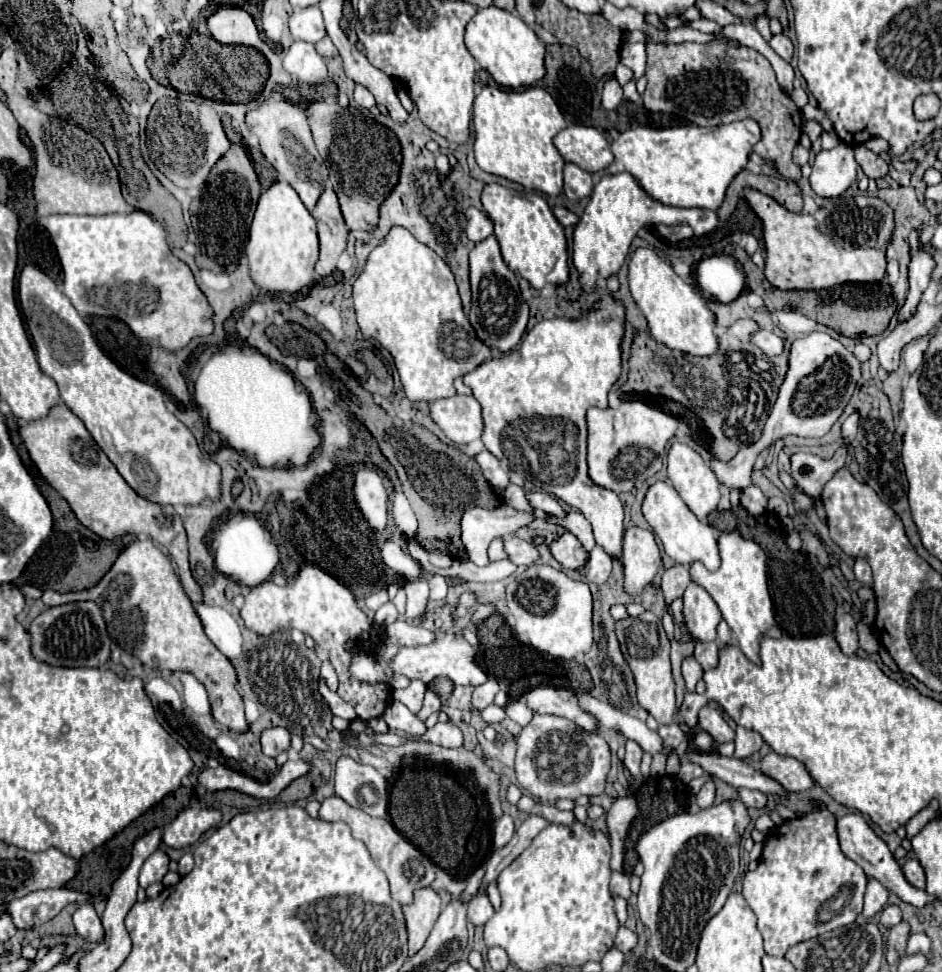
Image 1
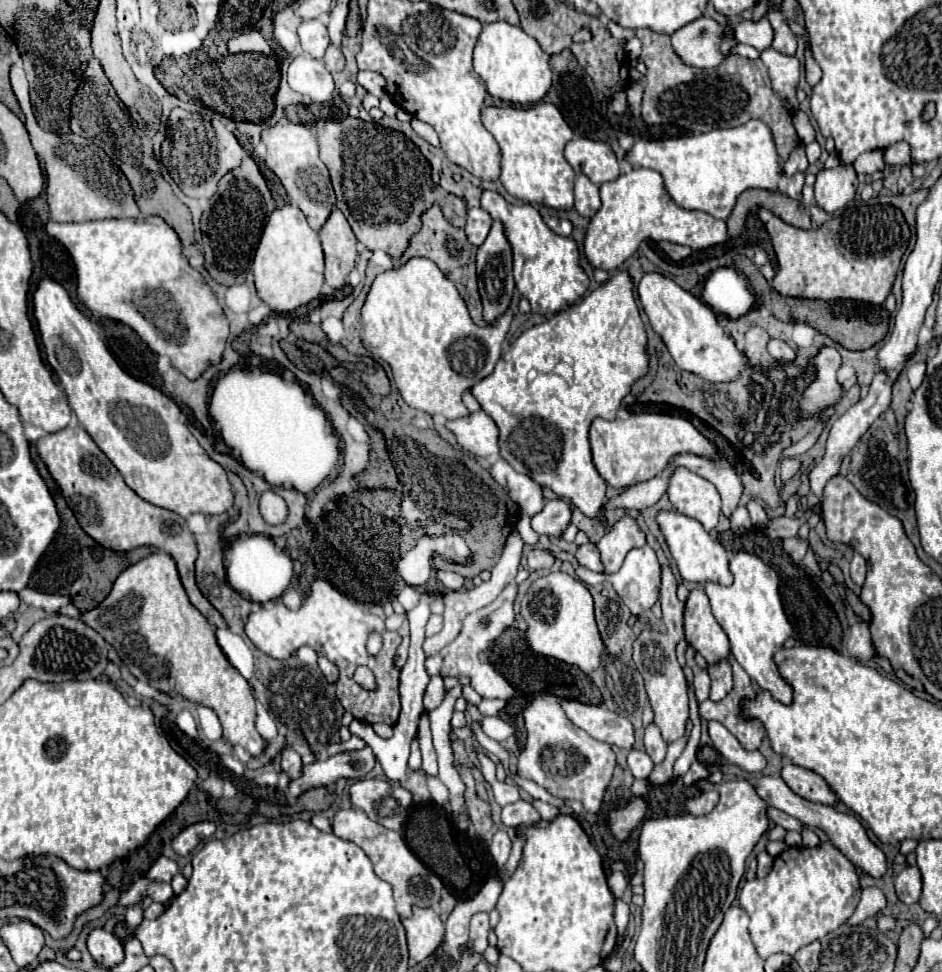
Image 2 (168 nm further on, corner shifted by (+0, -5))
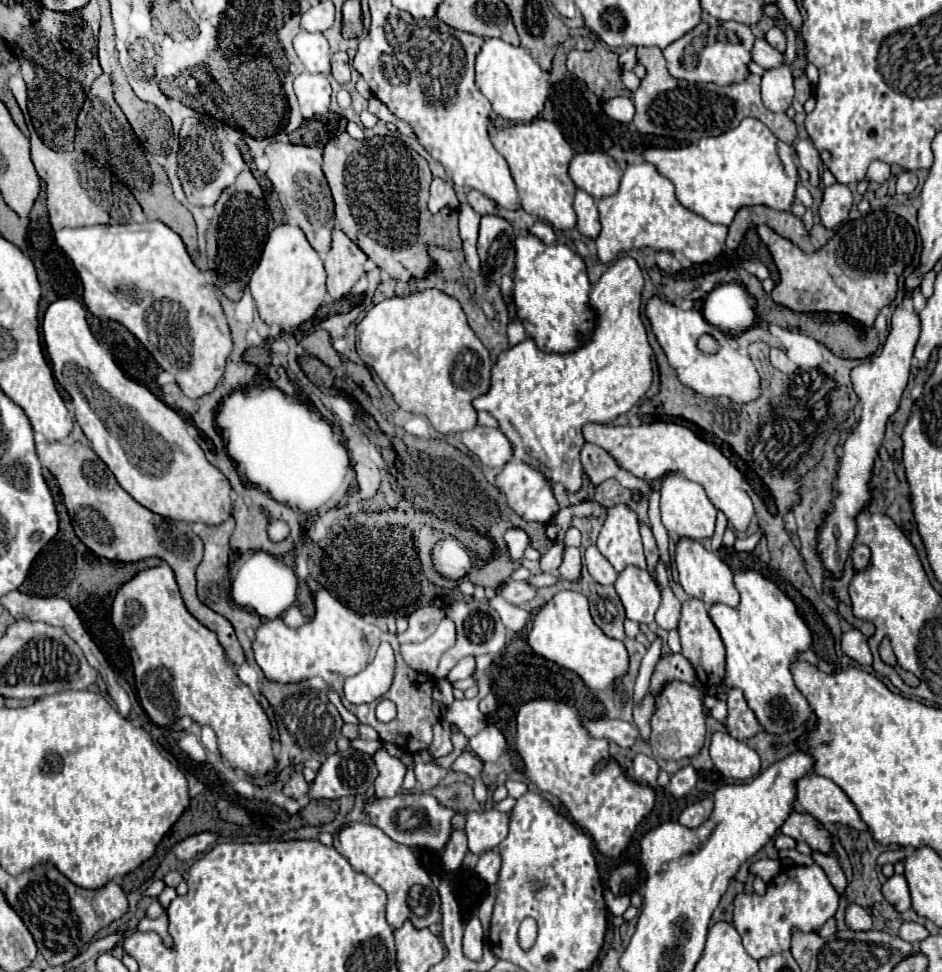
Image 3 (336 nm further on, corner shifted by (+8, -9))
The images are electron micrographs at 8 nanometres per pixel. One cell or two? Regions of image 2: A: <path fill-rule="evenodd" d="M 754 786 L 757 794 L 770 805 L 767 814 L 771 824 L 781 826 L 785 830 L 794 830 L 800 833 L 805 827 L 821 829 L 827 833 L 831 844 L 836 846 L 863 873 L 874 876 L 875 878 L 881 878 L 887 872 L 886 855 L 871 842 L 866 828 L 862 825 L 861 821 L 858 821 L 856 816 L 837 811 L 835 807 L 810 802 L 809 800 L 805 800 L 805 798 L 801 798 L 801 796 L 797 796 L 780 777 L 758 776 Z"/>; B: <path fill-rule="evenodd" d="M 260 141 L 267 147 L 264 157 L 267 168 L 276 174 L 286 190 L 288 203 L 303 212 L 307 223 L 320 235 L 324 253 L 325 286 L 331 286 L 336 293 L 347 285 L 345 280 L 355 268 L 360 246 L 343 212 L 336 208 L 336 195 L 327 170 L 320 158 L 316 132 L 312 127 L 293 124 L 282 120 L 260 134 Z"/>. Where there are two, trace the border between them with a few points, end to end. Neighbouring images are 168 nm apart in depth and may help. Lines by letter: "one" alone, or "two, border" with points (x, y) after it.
A: two, border (770, 807), (776, 807), (788, 815), (796, 817), (805, 826)
B: two, border (335, 208), (330, 212), (319, 233)

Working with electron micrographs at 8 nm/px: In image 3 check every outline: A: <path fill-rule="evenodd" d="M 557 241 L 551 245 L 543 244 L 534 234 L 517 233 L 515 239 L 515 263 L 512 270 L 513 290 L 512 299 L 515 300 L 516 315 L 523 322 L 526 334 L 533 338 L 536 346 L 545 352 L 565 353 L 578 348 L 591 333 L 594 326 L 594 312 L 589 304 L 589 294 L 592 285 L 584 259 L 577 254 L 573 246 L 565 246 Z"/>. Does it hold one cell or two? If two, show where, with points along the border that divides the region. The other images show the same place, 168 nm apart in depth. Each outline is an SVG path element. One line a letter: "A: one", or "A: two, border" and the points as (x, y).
A: one

